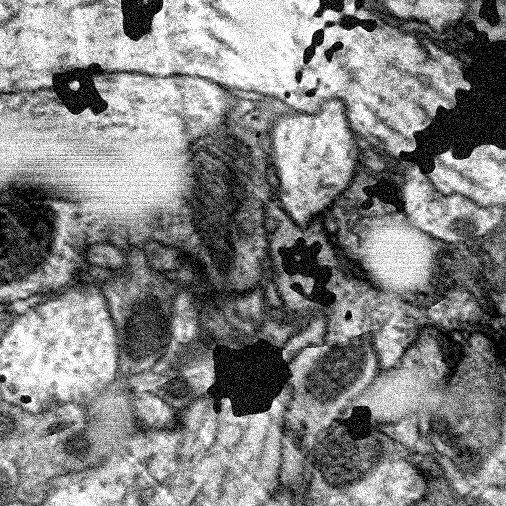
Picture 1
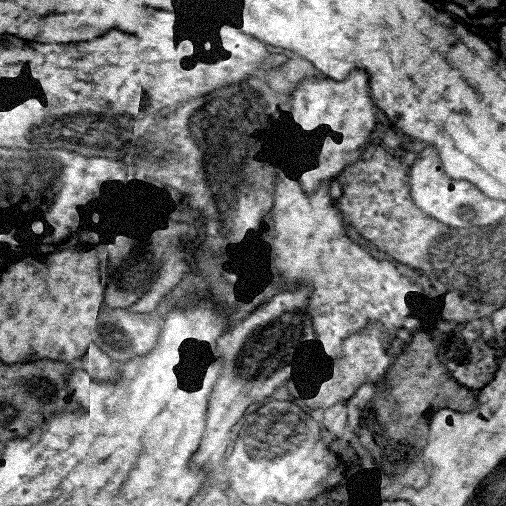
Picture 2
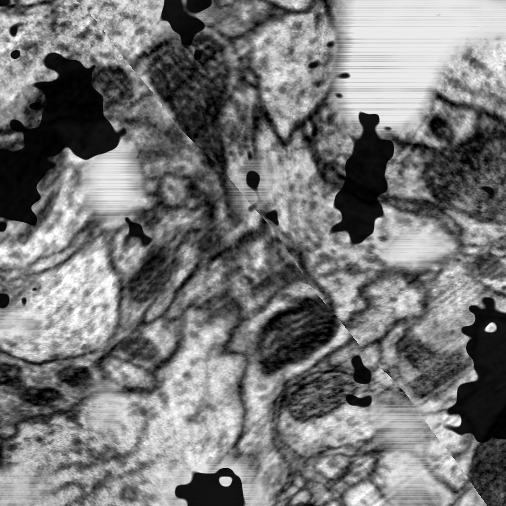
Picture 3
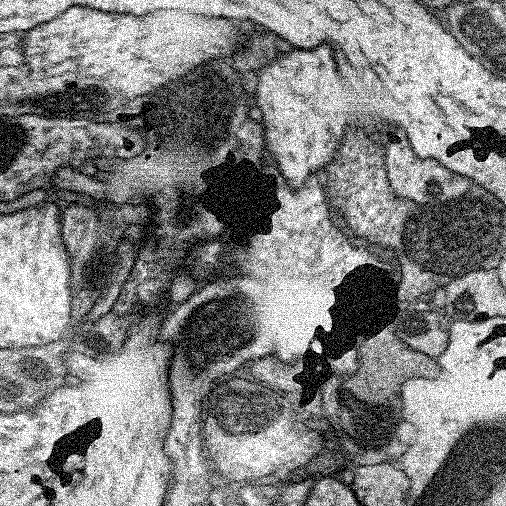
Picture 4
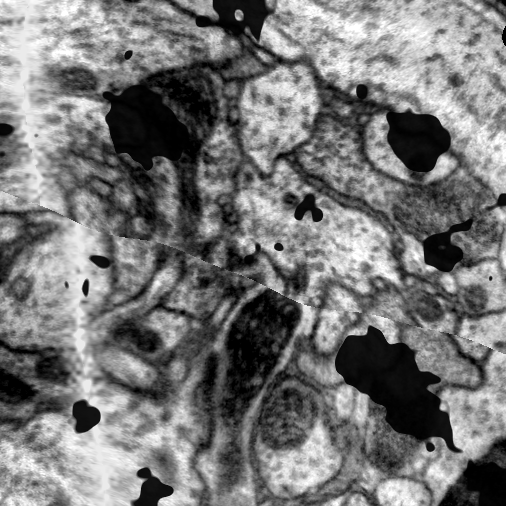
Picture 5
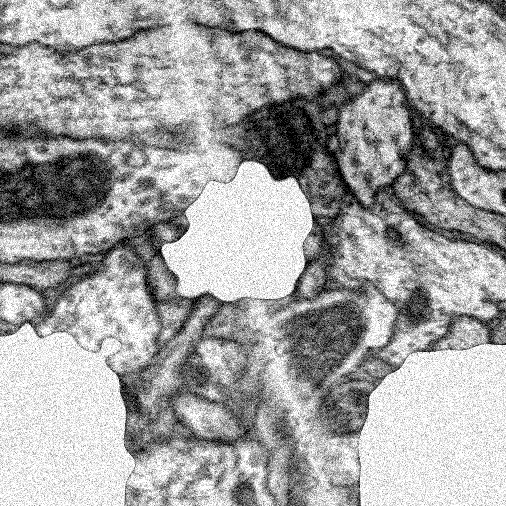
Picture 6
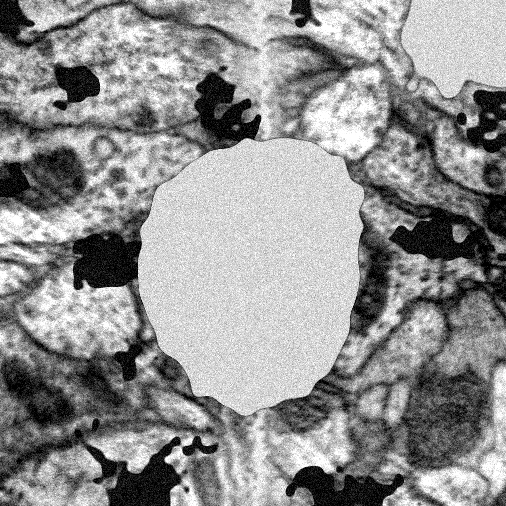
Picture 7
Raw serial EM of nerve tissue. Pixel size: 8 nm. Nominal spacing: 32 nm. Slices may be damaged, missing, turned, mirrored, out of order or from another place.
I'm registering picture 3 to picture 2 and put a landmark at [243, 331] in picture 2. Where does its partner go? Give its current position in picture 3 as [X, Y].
[266, 320]

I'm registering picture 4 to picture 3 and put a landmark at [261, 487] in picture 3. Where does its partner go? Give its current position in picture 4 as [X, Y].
[183, 492]

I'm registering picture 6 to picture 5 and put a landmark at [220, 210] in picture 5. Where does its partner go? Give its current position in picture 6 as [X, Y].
[320, 230]

